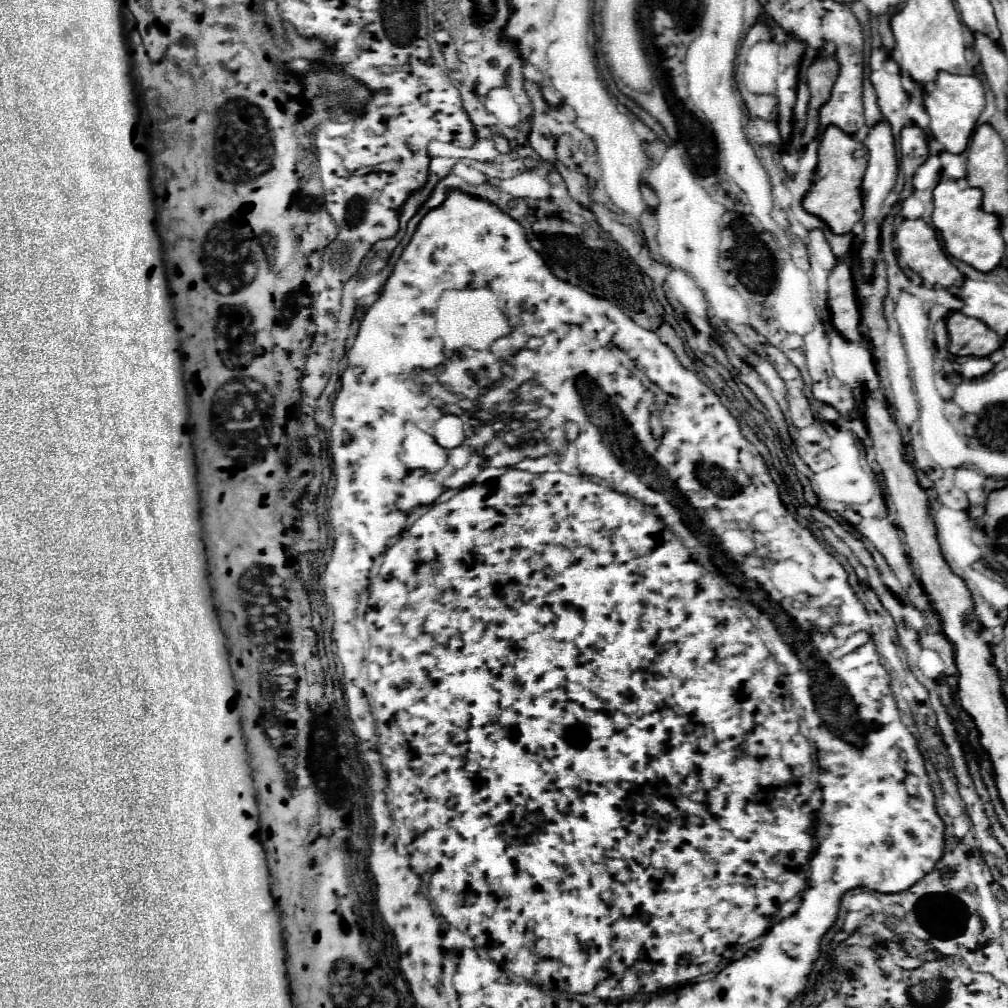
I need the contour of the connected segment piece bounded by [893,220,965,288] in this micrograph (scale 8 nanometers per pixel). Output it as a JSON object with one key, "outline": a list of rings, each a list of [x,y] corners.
{"outline":[[[903,220],[894,236],[893,247],[897,252],[897,256],[899,256],[899,260],[905,266],[909,266],[915,274],[919,274],[923,280],[927,280],[933,286],[951,288],[951,286],[961,286],[963,280],[965,280],[961,276],[961,272],[947,258],[941,242],[937,238],[937,232],[923,220]]]}

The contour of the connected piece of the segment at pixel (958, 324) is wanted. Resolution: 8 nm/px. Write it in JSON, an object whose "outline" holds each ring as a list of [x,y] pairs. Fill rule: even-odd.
{"outline":[[[961,312],[947,316],[949,352],[953,356],[989,356],[1001,348],[999,336],[977,318],[969,318]]]}

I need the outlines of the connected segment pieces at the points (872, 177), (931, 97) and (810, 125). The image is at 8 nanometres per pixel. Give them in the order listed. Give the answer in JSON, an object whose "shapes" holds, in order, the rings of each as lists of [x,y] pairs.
{"shapes":[[[[877,122],[873,126],[869,126],[869,134],[865,138],[865,146],[869,148],[869,164],[867,164],[867,172],[863,178],[863,238],[861,238],[861,252],[859,252],[859,274],[863,278],[869,278],[873,272],[873,264],[879,258],[879,210],[883,206],[885,196],[891,192],[891,188],[895,186],[895,178],[897,178],[897,156],[895,156],[895,138],[893,138],[893,130],[889,126],[889,122]]],[[[939,72],[937,80],[929,90],[925,92],[925,110],[931,118],[929,130],[933,132],[933,138],[943,144],[943,148],[951,154],[961,154],[967,144],[969,136],[977,124],[979,114],[985,108],[985,90],[977,76],[959,76],[949,72]]],[[[835,56],[815,58],[815,62],[807,68],[807,86],[811,92],[809,108],[807,108],[807,126],[805,126],[805,138],[815,138],[819,128],[819,108],[829,100],[831,88],[839,74],[839,62]]]]}

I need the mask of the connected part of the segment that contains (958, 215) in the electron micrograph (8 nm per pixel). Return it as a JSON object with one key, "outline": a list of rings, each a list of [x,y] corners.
{"outline":[[[943,180],[933,190],[935,196],[935,212],[933,224],[939,230],[945,250],[973,266],[979,272],[993,272],[1001,266],[1005,256],[1005,242],[1001,236],[1001,218],[995,214],[985,214],[981,208],[981,190],[979,188],[961,188],[955,180]]]}

